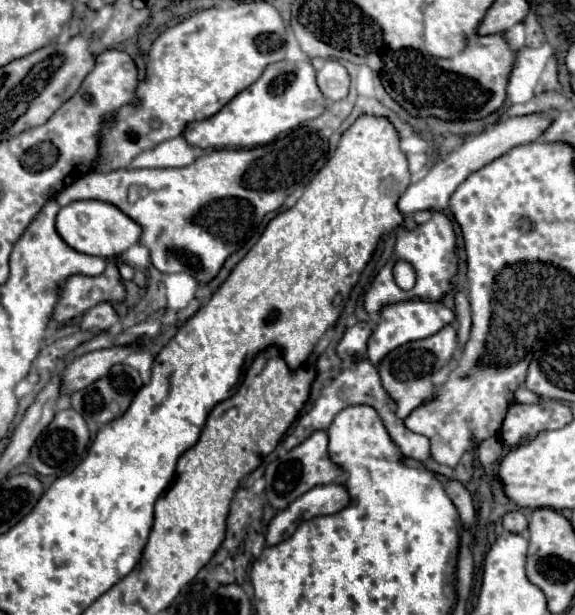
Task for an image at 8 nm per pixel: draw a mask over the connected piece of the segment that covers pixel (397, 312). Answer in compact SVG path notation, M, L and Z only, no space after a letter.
M398 301L398 303L384 305L380 309L380 321L370 337L368 359L372 365L380 365L380 359L384 359L384 355L394 351L396 347L400 347L408 341L418 341L418 339L430 337L436 331L440 331L442 327L450 325L452 321L454 321L454 313L438 301Z

